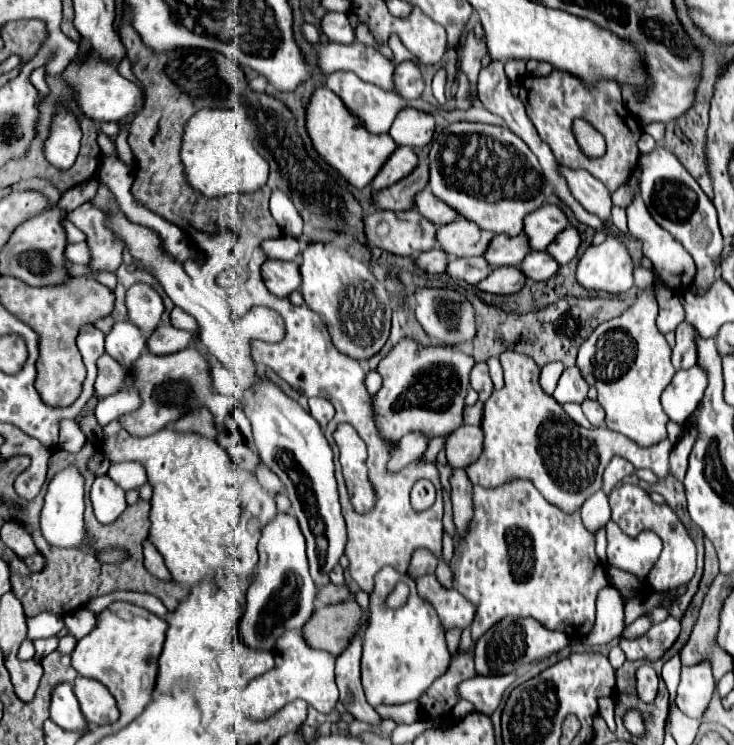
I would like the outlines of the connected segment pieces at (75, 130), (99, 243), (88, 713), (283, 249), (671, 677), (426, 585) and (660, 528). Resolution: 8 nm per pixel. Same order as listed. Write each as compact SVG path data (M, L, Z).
M59 108L51 126L51 134L45 142L47 160L61 170L71 168L79 152L79 140L81 128L77 124L77 118L71 112Z
M85 202L69 212L67 218L77 228L83 228L83 234L87 236L87 246L91 250L89 268L93 272L115 272L123 260L123 244L119 244L121 240L115 240L115 234L105 226L105 214L91 202Z
M77 676L77 686L73 686L73 690L79 700L79 708L91 726L117 722L117 702L101 682Z
M289 236L263 240L261 248L263 248L263 252L267 252L267 256L283 258L283 260L299 260L299 252L301 252L299 242L295 238L289 238Z
M675 654L671 660L665 662L663 672L661 672L671 698L675 698L675 690L677 690L677 684L679 684L679 672L681 672L681 662L679 662L679 656Z
M433 574L421 576L417 580L417 590L425 600L433 604L445 630L467 628L475 618L475 604L455 592L455 588L443 588Z
M621 484L611 490L609 504L613 510L613 520L627 536L637 536L643 530L653 530L663 540L663 552L649 576L649 586L655 590L673 590L683 584L687 584L695 574L695 544L689 538L685 526L677 518L677 514L667 504L655 504L651 502L649 494L631 484Z

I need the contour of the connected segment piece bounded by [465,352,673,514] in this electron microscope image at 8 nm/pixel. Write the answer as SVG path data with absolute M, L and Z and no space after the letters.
M503 352L499 360L505 372L505 386L495 390L483 406L483 452L479 460L465 468L473 484L489 488L501 486L513 478L529 478L547 502L571 514L577 512L589 496L601 490L603 470L613 456L627 458L635 468L649 468L657 478L667 476L667 452L673 448L669 440L643 448L609 428L587 430L575 424L567 412L563 412L563 406L541 390L541 370L529 356Z

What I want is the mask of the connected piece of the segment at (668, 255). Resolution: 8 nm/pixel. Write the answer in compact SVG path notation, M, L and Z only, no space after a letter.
M637 194L635 200L626 207L627 220L629 220L629 232L631 236L635 236L641 242L641 250L643 254L653 262L653 274L655 274L655 284L663 284L673 288L675 278L683 278L683 290L687 290L693 282L695 276L695 262L691 260L691 254L683 248L683 244L679 244L667 230L663 230L647 212L645 203L641 196Z

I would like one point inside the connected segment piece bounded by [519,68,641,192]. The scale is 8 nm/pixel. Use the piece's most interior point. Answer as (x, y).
(552, 102)

